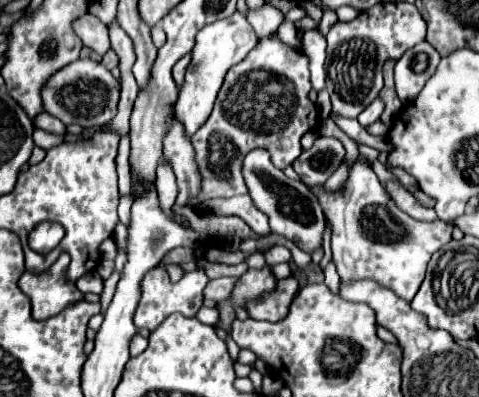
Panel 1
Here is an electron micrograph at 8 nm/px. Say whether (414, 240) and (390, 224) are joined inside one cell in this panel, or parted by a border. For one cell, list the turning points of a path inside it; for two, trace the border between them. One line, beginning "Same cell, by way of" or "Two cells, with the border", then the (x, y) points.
Same cell, by way of (402, 232)

